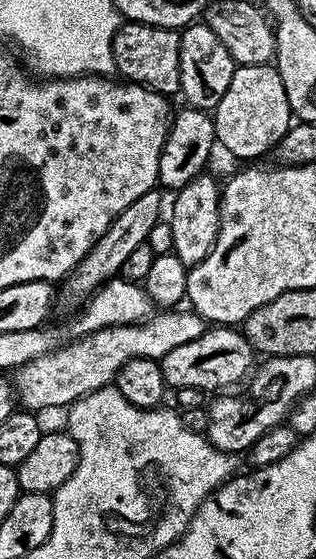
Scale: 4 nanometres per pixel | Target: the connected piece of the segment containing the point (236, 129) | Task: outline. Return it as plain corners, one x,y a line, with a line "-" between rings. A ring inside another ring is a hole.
243,64
234,67
231,74
231,86
227,86
227,94
223,94
219,106
213,109
211,115
217,135
217,144
225,147
231,155
245,160
241,162
253,162
256,161
253,160
256,156
261,156
264,152
272,153
276,149
277,143
283,138
283,134
287,134
287,130
291,126
291,113
283,79
273,64
260,64
259,66

